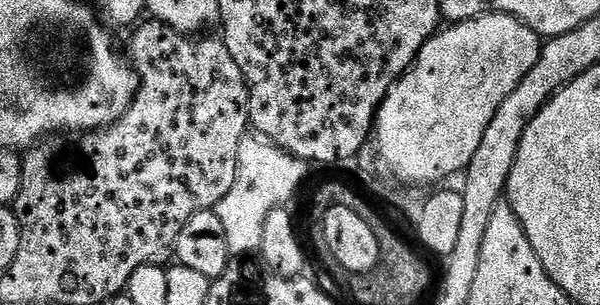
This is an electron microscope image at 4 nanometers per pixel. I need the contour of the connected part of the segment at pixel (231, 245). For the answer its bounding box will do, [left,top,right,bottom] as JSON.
[216,136,307,255]

